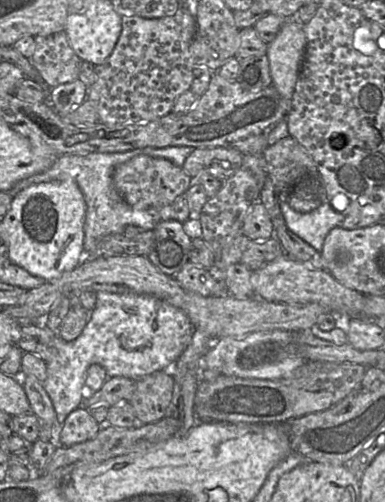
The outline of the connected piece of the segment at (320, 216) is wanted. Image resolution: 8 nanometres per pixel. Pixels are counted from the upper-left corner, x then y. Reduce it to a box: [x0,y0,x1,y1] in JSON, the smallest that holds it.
[280,198,344,253]

